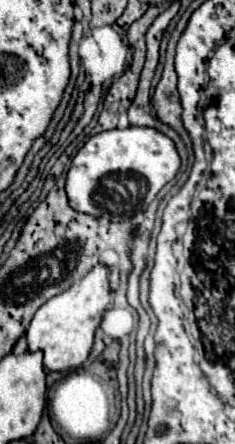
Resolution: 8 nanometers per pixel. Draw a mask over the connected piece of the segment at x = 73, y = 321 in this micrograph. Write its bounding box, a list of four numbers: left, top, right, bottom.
[26,265,112,371]

